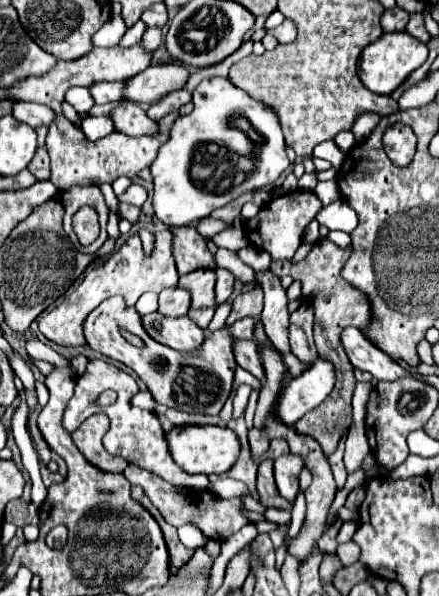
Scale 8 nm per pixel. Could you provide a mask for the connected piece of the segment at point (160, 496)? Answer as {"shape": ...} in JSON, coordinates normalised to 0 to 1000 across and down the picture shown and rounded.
{"shape":[[[294,780],[280,790],[280,797],[294,804],[294,810],[321,814],[330,820],[335,834],[344,837],[344,844],[376,867],[376,874],[399,881],[399,884],[412,884],[417,878],[440,878],[444,884],[458,888],[458,894],[472,904],[508,911],[513,904],[522,904],[531,894],[540,894],[549,884],[558,884],[567,878],[567,871],[554,864],[558,847],[549,844],[549,837],[503,837],[499,831],[490,831],[476,820],[444,824],[444,820],[426,820],[426,817],[394,817],[390,810],[371,807],[367,800],[349,797],[344,790],[330,790],[330,787],[312,784],[312,780]]]}

